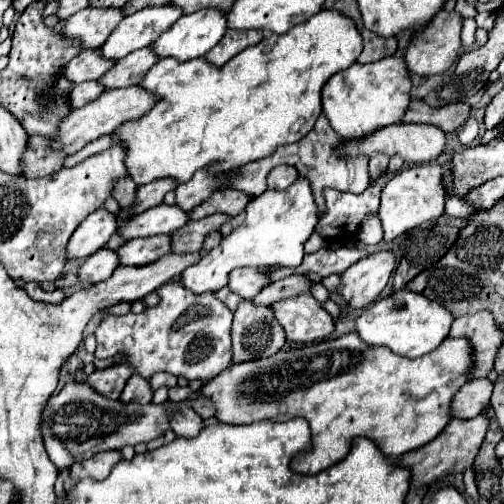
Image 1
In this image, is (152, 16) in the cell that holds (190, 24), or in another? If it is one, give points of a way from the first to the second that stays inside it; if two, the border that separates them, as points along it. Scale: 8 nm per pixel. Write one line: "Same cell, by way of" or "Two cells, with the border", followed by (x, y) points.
Two cells, with the border (153, 46), (155, 40), (158, 40), (158, 37), (164, 31), (170, 29), (178, 19), (181, 19), (183, 14)

